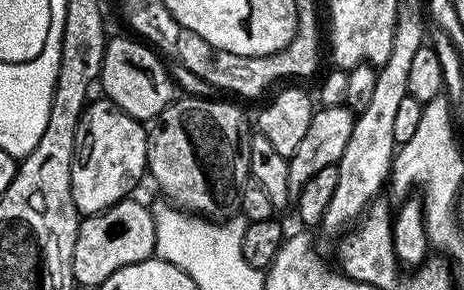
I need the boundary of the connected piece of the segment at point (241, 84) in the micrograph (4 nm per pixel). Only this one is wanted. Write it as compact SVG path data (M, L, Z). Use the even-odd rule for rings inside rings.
M180 31L175 40L175 52L187 72L192 72L199 80L204 80L211 88L220 88L223 92L232 92L235 96L259 96L274 80L279 80L287 72L286 55L274 56L242 56L229 54L229 50L221 50L209 46L201 38L201 34Z

